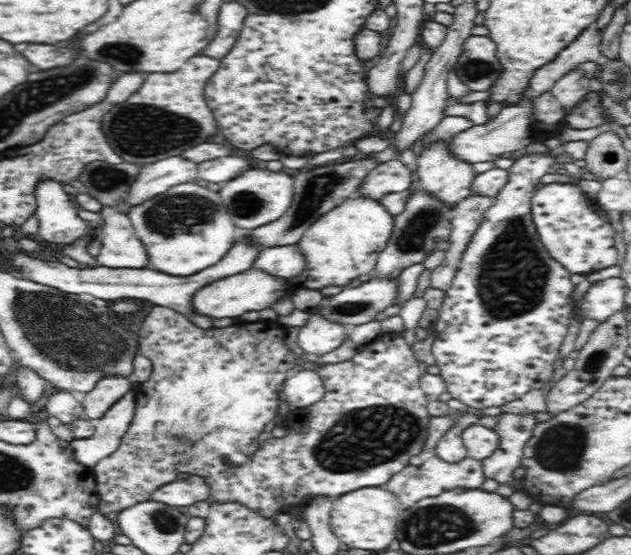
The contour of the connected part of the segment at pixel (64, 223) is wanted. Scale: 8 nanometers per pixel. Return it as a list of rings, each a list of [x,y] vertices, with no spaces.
[[[38,180],[34,186],[38,218],[38,238],[47,243],[71,244],[87,234],[87,222],[78,217],[62,183],[56,180]]]

